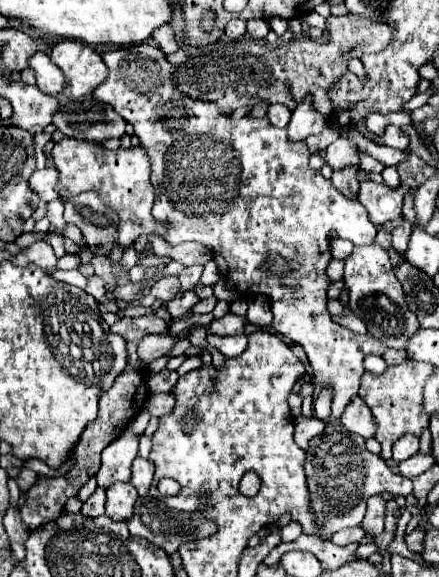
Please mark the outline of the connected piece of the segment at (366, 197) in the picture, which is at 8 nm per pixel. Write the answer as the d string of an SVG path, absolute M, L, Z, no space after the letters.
M373 181L361 183L361 189L359 189L359 201L367 209L369 221L373 221L373 225L377 227L401 215L403 195L405 195L403 187L391 189L387 185L379 185Z

